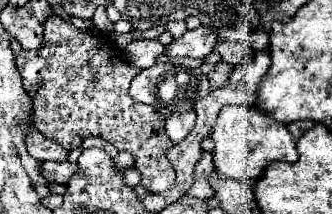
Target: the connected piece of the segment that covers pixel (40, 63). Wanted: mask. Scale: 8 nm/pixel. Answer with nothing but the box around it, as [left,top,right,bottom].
[16,16,176,194]

